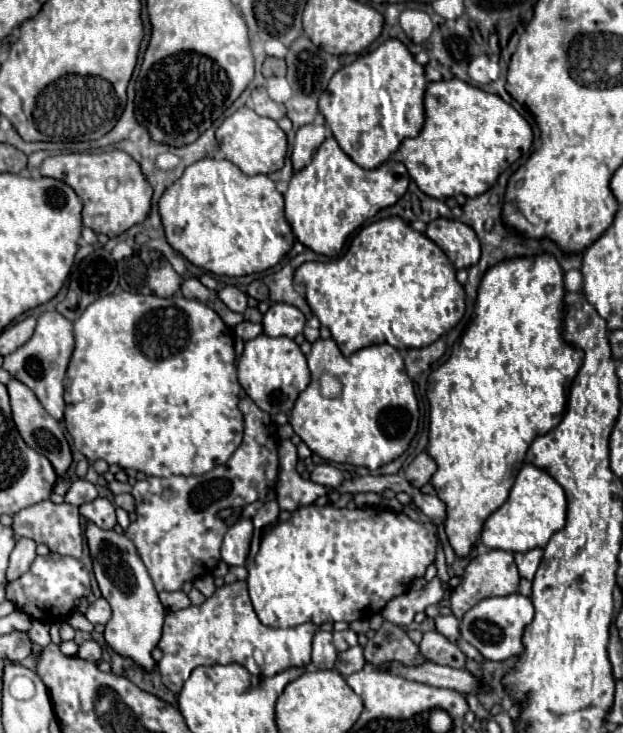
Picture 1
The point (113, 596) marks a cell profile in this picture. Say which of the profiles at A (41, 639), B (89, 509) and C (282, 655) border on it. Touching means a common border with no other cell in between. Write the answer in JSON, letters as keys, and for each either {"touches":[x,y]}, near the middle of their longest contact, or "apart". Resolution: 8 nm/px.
{"A":"apart","B":{"touches":[99,526]},"C":{"touches":[162,629]}}

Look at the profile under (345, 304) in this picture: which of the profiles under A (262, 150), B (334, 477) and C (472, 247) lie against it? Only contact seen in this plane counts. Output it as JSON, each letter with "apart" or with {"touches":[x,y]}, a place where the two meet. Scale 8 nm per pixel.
{"A":"apart","B":"apart","C":{"touches":[441,249]}}

